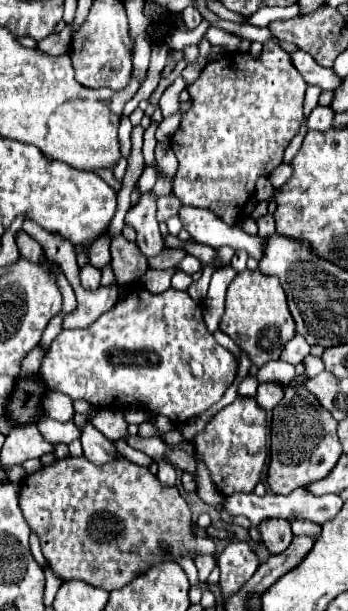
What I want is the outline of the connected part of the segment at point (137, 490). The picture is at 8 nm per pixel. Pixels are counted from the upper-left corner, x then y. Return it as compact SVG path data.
M67 457L67 459L61 459L61 461L55 461L53 465L47 465L43 469L39 469L37 473L33 475L27 475L25 481L21 483L21 493L19 493L19 507L23 511L23 517L25 521L29 523L29 527L39 535L41 539L41 549L43 549L43 555L49 563L49 567L61 577L61 579L81 579L81 581L87 581L89 585L93 587L99 587L99 589L105 589L105 591L113 591L113 589L121 589L123 585L131 583L135 577L139 577L141 573L145 573L149 567L153 565L159 565L163 561L169 561L169 557L163 553L161 549L161 543L167 543L171 547L171 551L175 555L185 555L185 557L195 557L193 553L199 553L199 555L213 555L215 553L215 543L209 541L209 539L201 539L201 537L195 537L193 531L191 531L191 511L185 503L185 499L179 495L177 487L163 487L159 483L159 479L155 475L149 473L147 467L139 467L131 461L123 461L123 459L115 459L107 465L93 465L89 463L85 457Z

